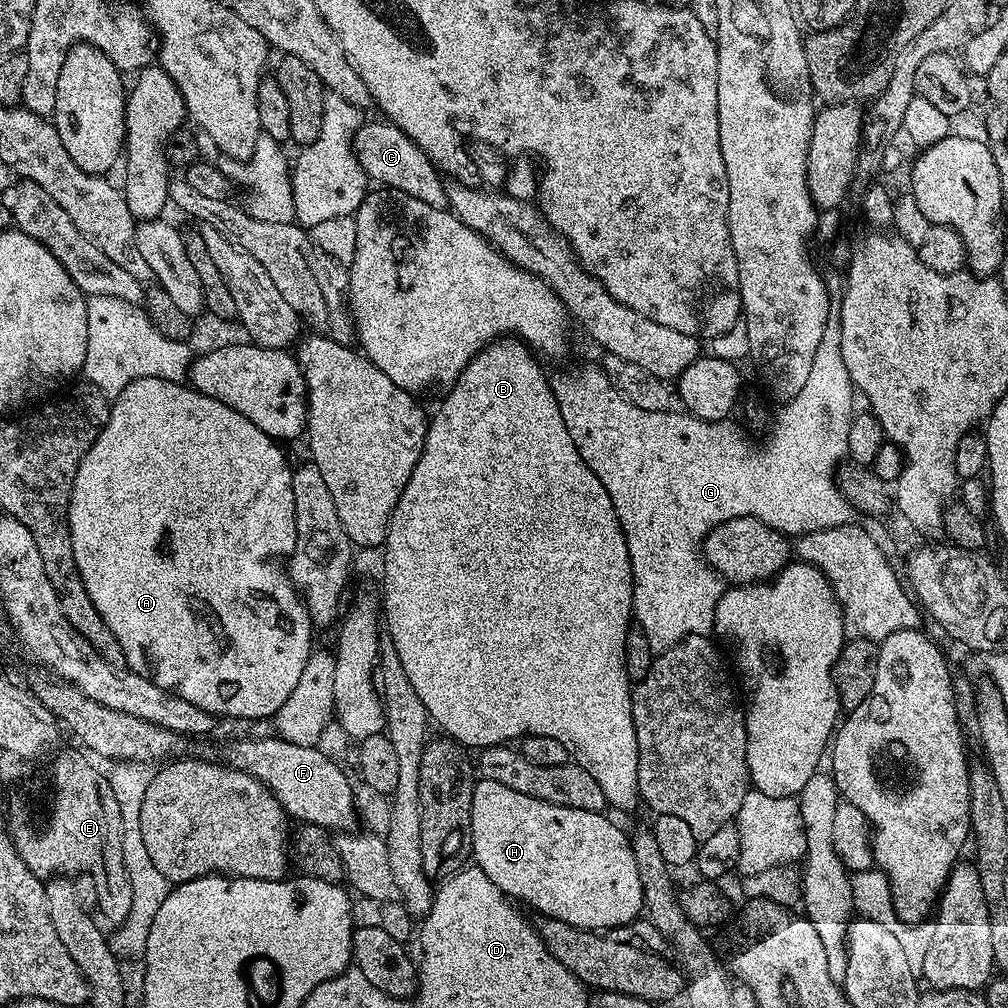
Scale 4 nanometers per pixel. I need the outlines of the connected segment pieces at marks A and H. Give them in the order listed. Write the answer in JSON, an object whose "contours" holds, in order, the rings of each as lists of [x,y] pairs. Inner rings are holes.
{"contours":[[[[138,378],[134,382],[130,382],[130,386],[126,386],[126,390],[122,390],[122,394],[118,394],[111,401],[106,426],[98,434],[98,438],[90,446],[90,450],[86,450],[86,454],[78,466],[78,474],[74,478],[74,486],[70,494],[68,525],[70,526],[70,542],[74,546],[74,562],[78,562],[78,574],[86,586],[86,594],[90,594],[90,602],[94,602],[94,610],[98,610],[98,614],[102,614],[102,622],[106,622],[106,626],[110,626],[110,634],[114,634],[114,638],[118,638],[118,646],[122,646],[125,665],[131,671],[137,672],[139,676],[145,676],[150,682],[162,686],[162,690],[170,690],[174,694],[178,694],[178,698],[186,698],[186,702],[192,702],[194,706],[202,706],[202,710],[212,713],[217,718],[229,716],[232,720],[264,720],[266,718],[268,720],[274,717],[282,704],[286,702],[286,698],[289,698],[290,694],[293,693],[294,686],[297,685],[298,678],[301,677],[302,670],[305,669],[314,651],[314,644],[312,644],[314,625],[312,619],[308,617],[308,607],[304,604],[300,593],[292,585],[291,580],[288,579],[286,571],[286,565],[296,545],[294,486],[292,485],[294,468],[293,465],[288,465],[288,460],[280,448],[283,447],[277,441],[271,440],[266,434],[262,434],[262,430],[258,430],[258,426],[254,426],[254,422],[250,422],[250,418],[242,418],[242,414],[238,414],[238,410],[230,410],[230,406],[218,402],[213,397],[208,397],[187,383],[163,380],[162,378]]],[[[480,778],[472,790],[471,859],[505,896],[521,905],[529,904],[534,911],[540,912],[536,914],[541,917],[589,930],[631,924],[644,912],[642,878],[638,878],[638,862],[634,862],[629,833],[624,833],[606,817],[604,812],[554,806],[550,802],[530,798],[530,794],[518,794],[518,790],[502,786],[502,782]]]]}

